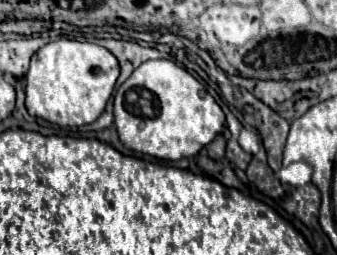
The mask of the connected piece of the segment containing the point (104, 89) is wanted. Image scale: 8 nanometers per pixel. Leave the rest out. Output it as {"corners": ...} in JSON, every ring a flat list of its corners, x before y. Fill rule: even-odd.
{"corners":[[68,38,48,42,30,60,30,70,26,74,26,108,32,116,52,124,90,124,104,112,118,74,118,60,104,46]]}

